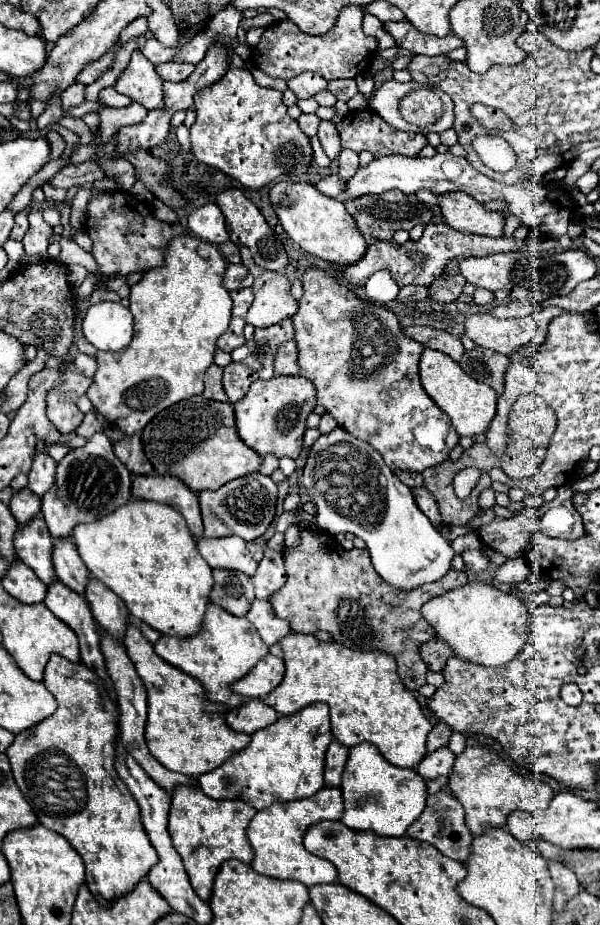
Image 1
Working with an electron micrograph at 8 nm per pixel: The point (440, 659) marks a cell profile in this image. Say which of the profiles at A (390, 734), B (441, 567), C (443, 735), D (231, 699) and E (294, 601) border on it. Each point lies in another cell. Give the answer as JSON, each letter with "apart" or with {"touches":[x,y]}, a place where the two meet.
{"A":"apart","B":"apart","C":"apart","D":"apart","E":{"touches":[419,653]}}

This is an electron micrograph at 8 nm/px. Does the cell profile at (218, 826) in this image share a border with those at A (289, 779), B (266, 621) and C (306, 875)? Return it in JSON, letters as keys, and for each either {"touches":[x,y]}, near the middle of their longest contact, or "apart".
{"A":{"touches":[226,799]},"B":"apart","C":{"touches":[249,839]}}

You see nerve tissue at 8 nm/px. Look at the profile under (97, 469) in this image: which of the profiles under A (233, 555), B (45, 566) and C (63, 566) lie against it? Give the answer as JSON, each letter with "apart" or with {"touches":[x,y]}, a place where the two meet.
{"A":"apart","B":{"touches":[46,525]},"C":{"touches":[62,537]}}

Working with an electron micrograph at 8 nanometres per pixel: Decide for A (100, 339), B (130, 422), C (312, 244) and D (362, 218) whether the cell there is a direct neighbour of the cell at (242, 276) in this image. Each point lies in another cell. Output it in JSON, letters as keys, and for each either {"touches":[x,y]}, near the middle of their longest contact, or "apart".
{"A":"apart","B":{"touches":[223,279]},"C":"apart","D":"apart"}

